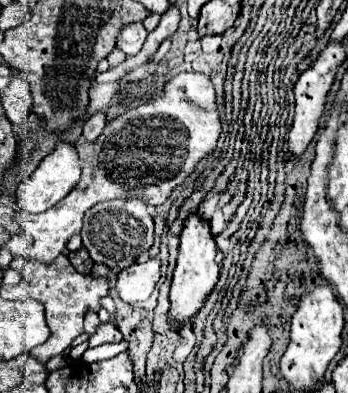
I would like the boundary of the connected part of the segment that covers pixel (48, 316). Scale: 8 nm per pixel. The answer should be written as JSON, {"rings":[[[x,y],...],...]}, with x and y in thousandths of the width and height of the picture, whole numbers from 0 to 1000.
{"rings":[[[170,651],[158,656],[147,672],[124,672],[106,662],[78,662],[66,687],[60,687],[60,718],[55,728],[89,756],[72,763],[112,763],[129,779],[129,819],[147,840],[147,855],[118,875],[101,880],[83,901],[95,911],[106,911],[118,926],[129,926],[141,911],[175,901],[210,860],[239,850],[239,809],[250,799],[250,784],[273,784],[261,794],[284,794],[296,784],[290,758],[313,753],[313,712],[302,702],[279,702],[267,707],[261,697],[227,697],[193,651]]]}

